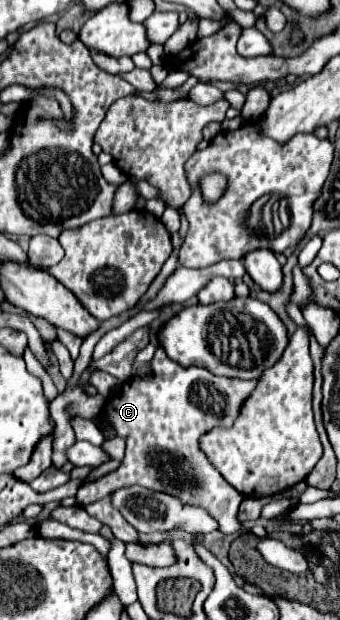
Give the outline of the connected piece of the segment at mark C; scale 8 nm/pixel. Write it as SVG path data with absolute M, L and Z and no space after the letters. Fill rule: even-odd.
M157 347L151 359L151 375L135 375L127 379L121 385L121 391L111 395L103 407L107 425L111 425L111 429L115 429L115 437L125 439L127 445L121 465L101 475L95 483L81 487L76 495L80 505L57 507L51 511L49 519L77 529L77 521L85 521L85 509L81 505L97 501L109 495L111 489L123 485L143 485L147 489L177 495L177 499L181 499L183 503L193 503L193 507L205 507L205 511L209 511L209 515L217 519L221 533L239 531L241 523L237 521L237 509L243 501L243 495L235 487L231 487L209 463L209 457L199 447L199 439L201 435L205 435L205 431L213 431L215 427L229 429L239 415L241 403L245 403L245 399L255 391L255 385L257 379L229 379L217 377L201 367L181 367L165 355L163 348ZM203 385L213 397L215 393L219 395L221 407L201 407L197 393ZM177 463L181 463L181 469L193 477L193 485L181 481L181 469L177 467Z

